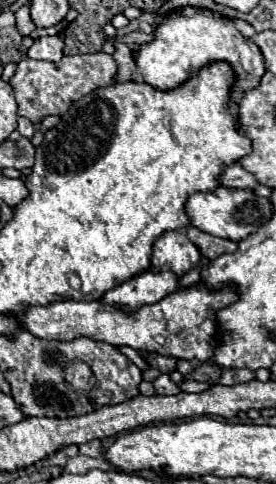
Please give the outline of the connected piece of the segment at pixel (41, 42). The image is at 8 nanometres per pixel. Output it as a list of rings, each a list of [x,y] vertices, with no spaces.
[[[45,35],[37,37],[27,51],[31,59],[45,59],[45,61],[59,61],[63,57],[63,39],[59,35]]]

